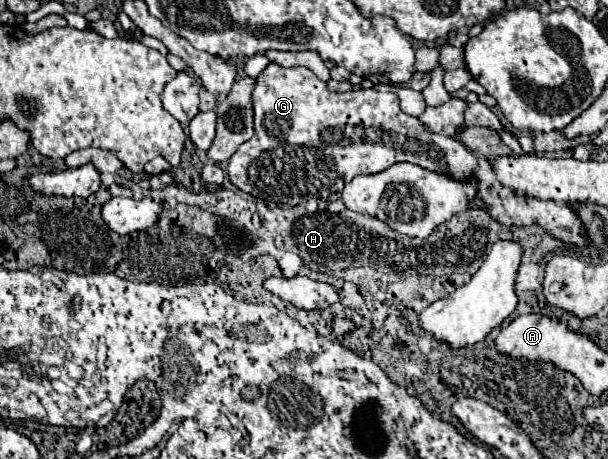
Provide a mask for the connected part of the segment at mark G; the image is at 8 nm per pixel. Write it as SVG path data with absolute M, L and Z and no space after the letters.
M268 64L264 72L256 78L252 90L252 108L254 108L254 136L244 142L228 162L228 178L230 182L246 194L262 198L266 202L298 206L304 204L310 196L328 198L334 192L340 192L344 184L348 184L358 174L376 174L386 170L398 162L418 164L426 170L434 170L440 174L450 174L450 178L478 178L478 198L484 210L498 222L506 226L532 226L538 224L556 240L562 240L574 248L586 248L588 240L584 234L584 222L566 202L550 202L540 198L518 198L514 190L506 190L506 186L498 186L494 178L494 170L490 170L490 162L470 152L460 140L432 134L424 130L422 122L414 116L408 116L400 110L400 100L396 92L390 90L350 90L346 94L330 92L326 82L318 80L308 68L282 68L278 64Z

